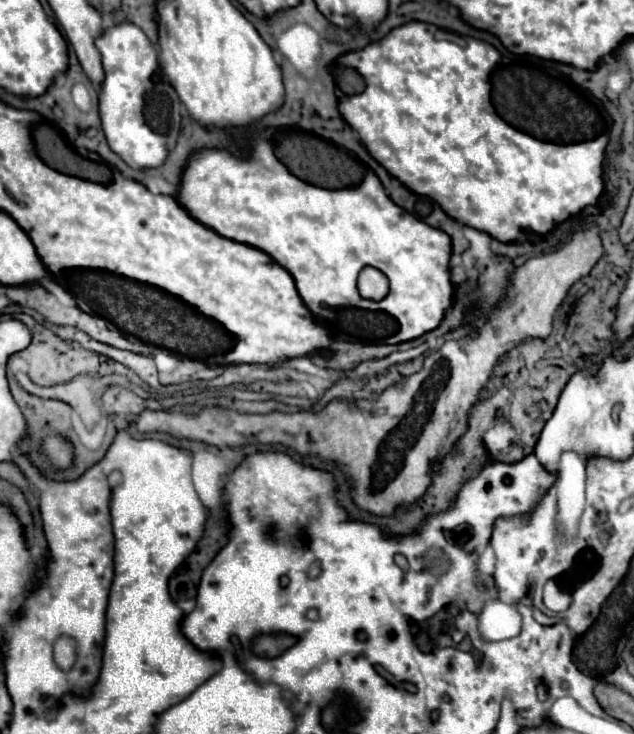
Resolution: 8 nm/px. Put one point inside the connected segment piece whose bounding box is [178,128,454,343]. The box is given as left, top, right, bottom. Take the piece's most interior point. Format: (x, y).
(322, 238)

